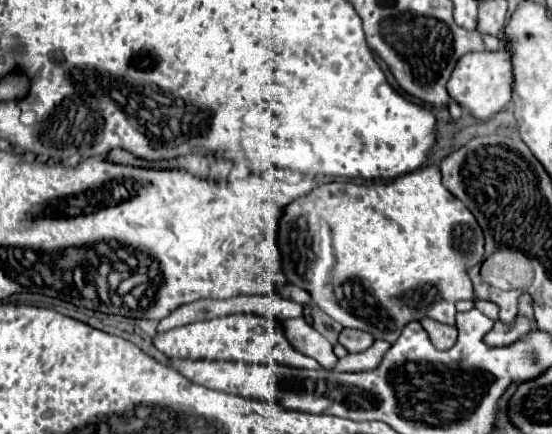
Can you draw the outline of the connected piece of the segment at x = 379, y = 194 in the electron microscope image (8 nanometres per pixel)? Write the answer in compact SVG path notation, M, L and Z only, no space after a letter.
M437 166L409 172L387 184L321 184L309 194L309 202L313 204L311 214L321 220L321 224L329 226L333 250L333 266L329 272L331 276L323 282L313 284L313 274L307 280L307 272L297 272L297 268L293 268L289 280L305 288L313 296L313 304L329 314L333 320L337 320L341 326L365 330L377 340L393 344L405 324L421 320L425 316L445 324L453 324L455 302L475 300L469 268L483 260L483 232L469 208L443 188L441 172Z

